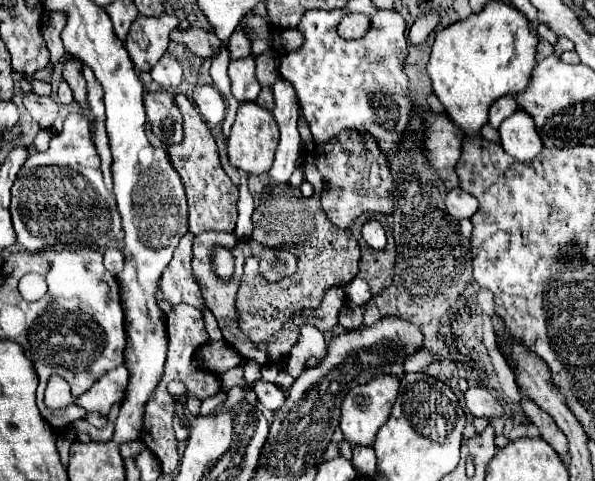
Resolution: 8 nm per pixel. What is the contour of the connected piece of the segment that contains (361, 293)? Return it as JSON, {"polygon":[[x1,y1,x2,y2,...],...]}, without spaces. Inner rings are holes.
{"polygon":[[355,277,351,283,347,283,347,285,345,285,345,295,347,295,347,299,349,299,349,301,357,303,359,307,363,307,363,305,371,299,371,291,369,291,367,283,365,283,365,281,361,281,359,277]]}

